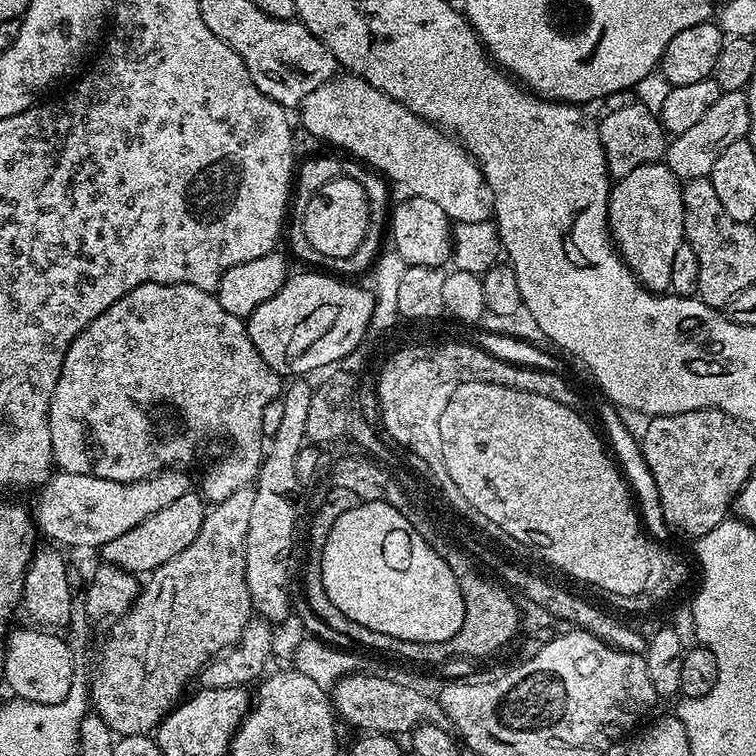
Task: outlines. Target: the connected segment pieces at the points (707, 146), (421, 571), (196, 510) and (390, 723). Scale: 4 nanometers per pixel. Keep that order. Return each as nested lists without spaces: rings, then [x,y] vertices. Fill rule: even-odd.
[[[747,91],[721,92],[718,102],[714,102],[714,106],[710,106],[705,116],[694,126],[690,126],[686,134],[669,139],[666,149],[668,168],[681,182],[711,177],[714,162],[718,162],[722,150],[726,150],[726,146],[734,142],[745,139],[749,126],[750,110]]]
[[[365,500],[357,502],[353,508],[343,509],[340,517],[334,522],[334,526],[330,526],[330,534],[326,538],[326,546],[322,550],[322,586],[326,586],[326,595],[330,597],[330,602],[334,602],[334,606],[338,606],[338,610],[342,610],[342,614],[346,614],[346,618],[350,618],[350,622],[358,622],[358,626],[366,626],[366,630],[378,630],[378,634],[390,634],[390,638],[402,638],[406,642],[418,642],[419,644],[441,644],[447,640],[453,640],[452,632],[456,632],[456,628],[460,628],[460,616],[464,616],[464,608],[460,608],[460,592],[458,590],[458,581],[454,578],[454,570],[450,570],[450,566],[439,554],[432,548],[429,537],[420,533],[421,529],[417,525],[412,524],[402,514],[398,514],[398,510],[394,510],[394,506],[390,506],[385,500]]]
[[[189,490],[182,494],[170,506],[150,514],[134,530],[126,530],[126,534],[121,534],[119,538],[114,538],[114,542],[106,542],[102,549],[103,559],[115,568],[121,568],[133,574],[151,574],[158,566],[166,566],[170,558],[178,558],[194,538],[198,538],[198,530],[202,530],[202,522],[206,515],[206,501],[199,491]]]
[[[363,670],[342,677],[331,689],[330,699],[335,715],[341,721],[364,728],[368,734],[411,733],[419,724],[445,723],[446,717],[439,703],[424,692],[411,688],[408,684],[399,684],[396,680],[387,680],[384,676],[367,676]],[[344,719],[344,720],[343,720]]]

